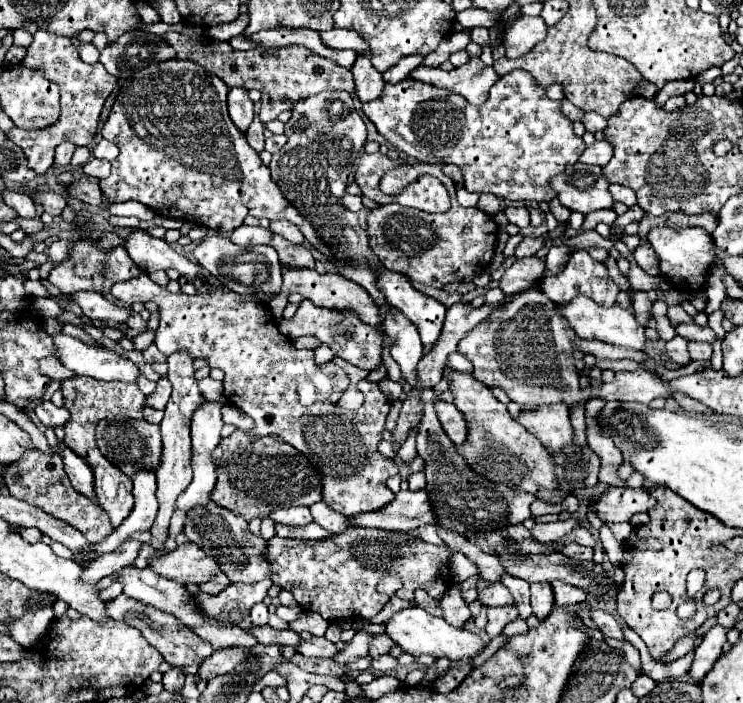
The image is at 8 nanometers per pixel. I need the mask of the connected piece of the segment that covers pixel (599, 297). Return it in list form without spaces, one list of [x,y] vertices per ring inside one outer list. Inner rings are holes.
[[[575,251],[567,263],[567,267],[563,269],[563,273],[559,275],[549,275],[541,281],[541,291],[553,301],[553,303],[569,303],[573,297],[577,295],[585,295],[591,297],[597,305],[601,307],[611,307],[615,305],[615,299],[619,295],[619,287],[613,283],[613,279],[609,277],[607,269],[603,263],[599,263],[597,259],[593,259],[587,251]]]

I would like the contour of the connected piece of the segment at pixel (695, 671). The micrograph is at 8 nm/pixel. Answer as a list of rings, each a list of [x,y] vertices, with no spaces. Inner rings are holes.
[[[715,625],[707,631],[703,643],[695,649],[695,659],[693,665],[689,669],[689,677],[695,683],[701,683],[701,679],[711,671],[711,667],[715,665],[715,661],[721,655],[721,647],[727,641],[727,631],[721,625]]]

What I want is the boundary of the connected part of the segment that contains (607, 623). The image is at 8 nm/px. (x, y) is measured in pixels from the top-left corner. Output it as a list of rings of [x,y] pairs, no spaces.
[[[591,609],[589,611],[589,617],[591,621],[595,623],[595,627],[605,635],[605,637],[613,637],[613,639],[623,639],[623,629],[619,625],[619,621],[609,615],[607,611],[603,609]]]

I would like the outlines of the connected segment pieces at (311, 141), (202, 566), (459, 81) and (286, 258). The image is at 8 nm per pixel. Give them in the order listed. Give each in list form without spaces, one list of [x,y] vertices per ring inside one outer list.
[[[323,91],[321,95],[301,99],[301,103],[293,107],[293,117],[285,125],[285,135],[289,137],[289,141],[281,147],[279,153],[271,157],[269,163],[273,181],[279,185],[281,193],[289,199],[289,203],[293,203],[299,213],[307,221],[311,221],[319,235],[331,245],[337,257],[335,267],[339,269],[339,273],[365,287],[369,295],[381,305],[381,313],[387,317],[385,333],[395,339],[391,355],[399,363],[405,381],[415,387],[415,367],[423,357],[423,343],[419,339],[417,327],[413,327],[413,323],[401,311],[391,307],[385,301],[385,295],[377,289],[377,255],[369,249],[367,233],[363,227],[359,227],[357,213],[347,211],[341,203],[349,173],[353,171],[353,163],[361,155],[363,145],[367,141],[365,123],[355,111],[351,95],[347,91]]]
[[[185,543],[175,551],[163,555],[161,559],[159,557],[153,559],[151,569],[183,585],[189,585],[189,583],[201,585],[213,579],[213,575],[219,571],[219,565],[213,557],[205,555],[197,545]]]
[[[473,57],[465,65],[455,67],[451,71],[443,71],[441,67],[419,65],[409,73],[409,77],[435,85],[435,87],[449,89],[451,93],[465,97],[473,105],[485,103],[489,89],[499,79],[495,69],[483,65],[483,61],[479,57]]]
[[[273,235],[269,245],[279,253],[279,261],[285,267],[297,267],[297,269],[303,269],[303,267],[313,269],[315,267],[315,259],[305,245],[295,245],[279,235]]]

